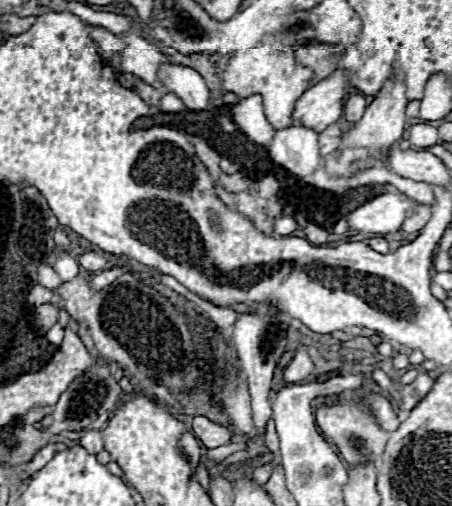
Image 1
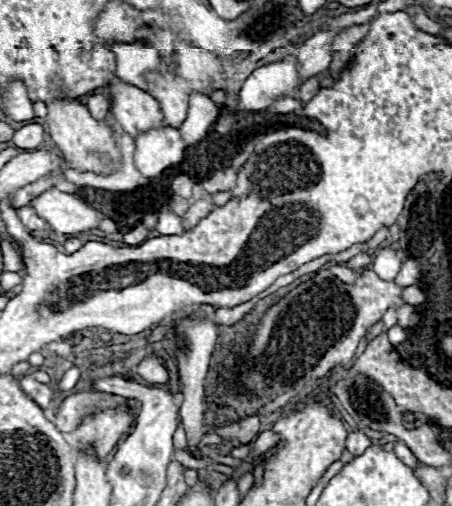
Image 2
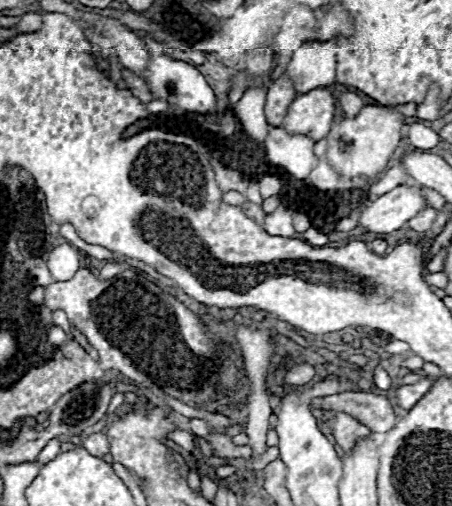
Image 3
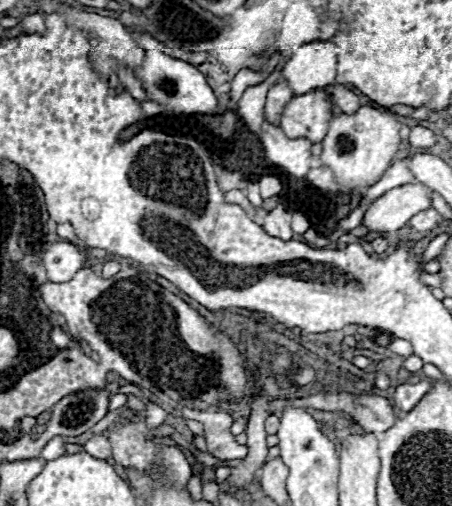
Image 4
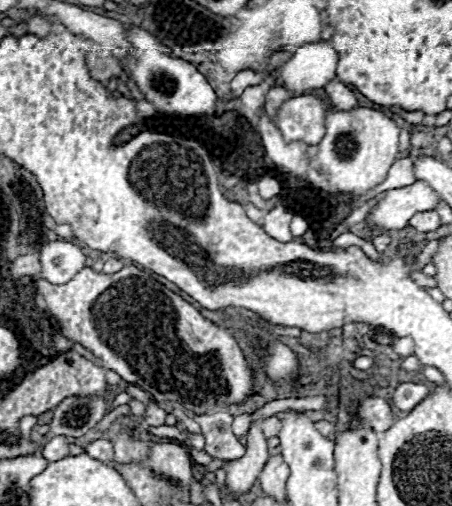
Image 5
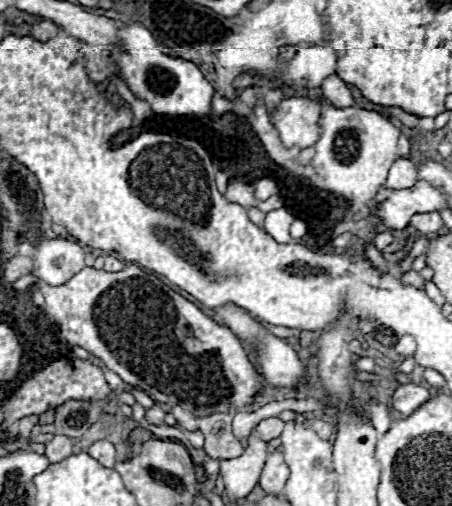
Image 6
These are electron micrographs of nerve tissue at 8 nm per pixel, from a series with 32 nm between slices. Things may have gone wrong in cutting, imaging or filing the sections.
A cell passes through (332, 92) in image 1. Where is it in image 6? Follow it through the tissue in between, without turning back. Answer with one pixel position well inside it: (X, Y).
(296, 119)

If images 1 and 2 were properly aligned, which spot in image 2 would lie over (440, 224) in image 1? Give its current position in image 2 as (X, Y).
(11, 224)

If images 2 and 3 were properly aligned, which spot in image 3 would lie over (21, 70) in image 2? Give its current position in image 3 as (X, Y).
(430, 70)

